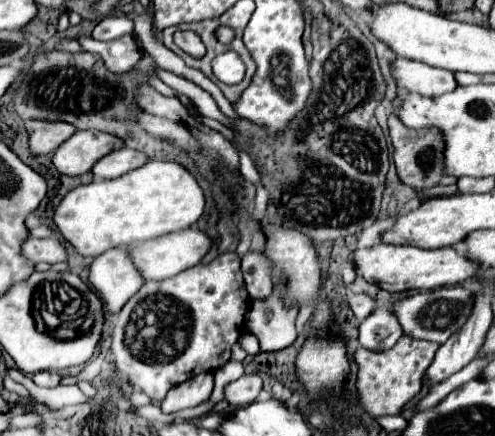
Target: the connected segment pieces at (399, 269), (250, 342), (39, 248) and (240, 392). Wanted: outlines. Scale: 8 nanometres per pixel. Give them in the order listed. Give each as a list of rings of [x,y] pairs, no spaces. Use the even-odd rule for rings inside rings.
[[[377,244],[371,248],[363,248],[355,252],[355,266],[361,270],[367,282],[375,282],[379,288],[387,292],[403,292],[403,290],[433,290],[439,286],[451,286],[475,278],[479,272],[479,264],[471,262],[465,254],[455,248],[437,248],[425,250],[417,246],[393,246],[393,244]]]
[[[252,334],[241,336],[238,344],[247,352],[249,355],[256,355],[260,352],[260,345],[258,339]]]
[[[29,238],[23,244],[23,254],[27,254],[27,258],[31,258],[33,262],[55,264],[55,262],[65,262],[67,260],[67,250],[57,238],[47,238],[47,240]]]
[[[243,374],[239,380],[231,382],[225,388],[225,400],[233,406],[243,408],[253,404],[261,390],[263,390],[263,380],[259,374]]]

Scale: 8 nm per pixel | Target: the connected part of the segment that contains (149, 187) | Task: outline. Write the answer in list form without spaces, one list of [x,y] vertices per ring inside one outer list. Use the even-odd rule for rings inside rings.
[[[151,160],[139,170],[133,170],[131,174],[125,174],[115,180],[93,180],[91,184],[77,186],[71,190],[61,204],[57,206],[53,220],[59,228],[59,232],[65,236],[67,242],[71,242],[79,254],[83,256],[99,256],[109,248],[117,246],[131,246],[135,242],[145,242],[169,232],[185,230],[197,224],[197,220],[203,216],[205,210],[205,194],[201,186],[197,184],[195,176],[183,168],[177,162],[157,162]]]

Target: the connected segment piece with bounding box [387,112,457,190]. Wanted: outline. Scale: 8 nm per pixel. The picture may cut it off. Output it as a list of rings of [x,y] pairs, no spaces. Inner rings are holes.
[[[389,114],[389,136],[391,144],[395,148],[393,160],[397,168],[397,176],[405,186],[411,186],[415,190],[429,188],[429,186],[449,186],[455,184],[455,178],[449,178],[443,174],[443,142],[441,134],[437,130],[407,130],[395,114]]]

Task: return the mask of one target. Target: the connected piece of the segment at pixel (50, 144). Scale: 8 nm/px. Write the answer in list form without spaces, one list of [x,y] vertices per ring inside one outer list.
[[[27,120],[29,132],[29,148],[33,154],[51,154],[55,152],[67,138],[71,138],[77,128],[67,122],[49,122],[49,120]]]

